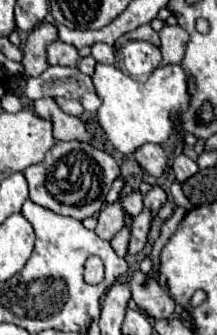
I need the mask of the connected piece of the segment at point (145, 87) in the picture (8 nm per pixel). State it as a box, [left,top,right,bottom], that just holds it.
[91,64,189,154]

